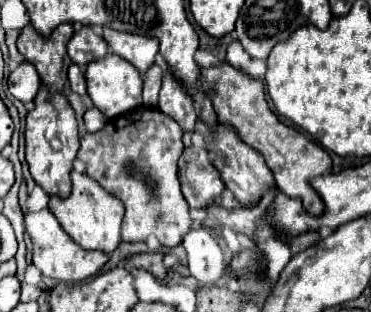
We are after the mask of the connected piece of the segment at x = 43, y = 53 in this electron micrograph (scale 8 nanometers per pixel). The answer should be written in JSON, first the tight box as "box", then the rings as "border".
{"box":[18,24,72,92],"border":[[[62,24],[52,36],[40,36],[32,26],[26,26],[18,36],[18,52],[36,66],[42,84],[50,92],[62,92],[66,84],[68,64],[72,64],[66,44],[72,38],[72,24]]]}

